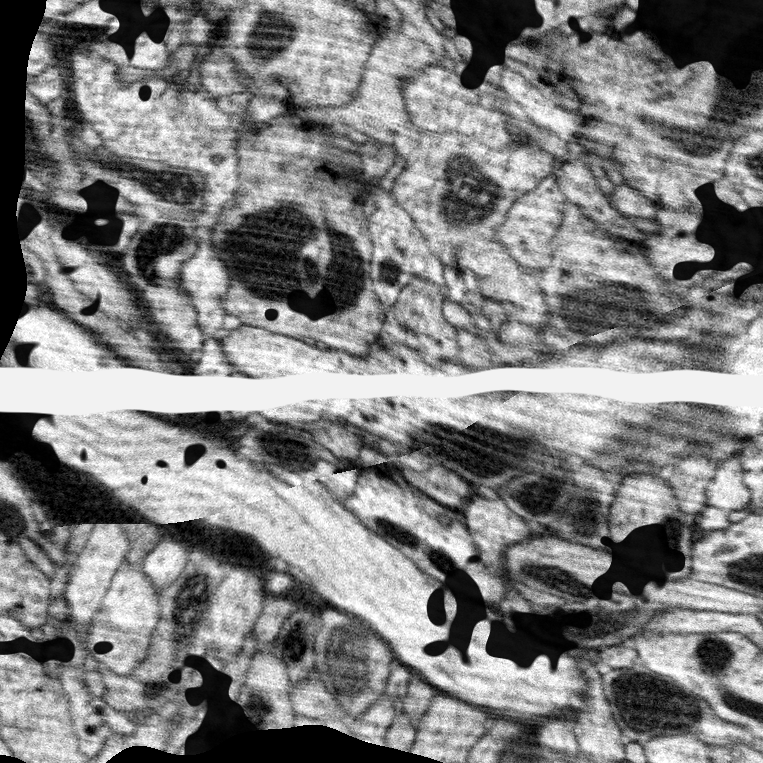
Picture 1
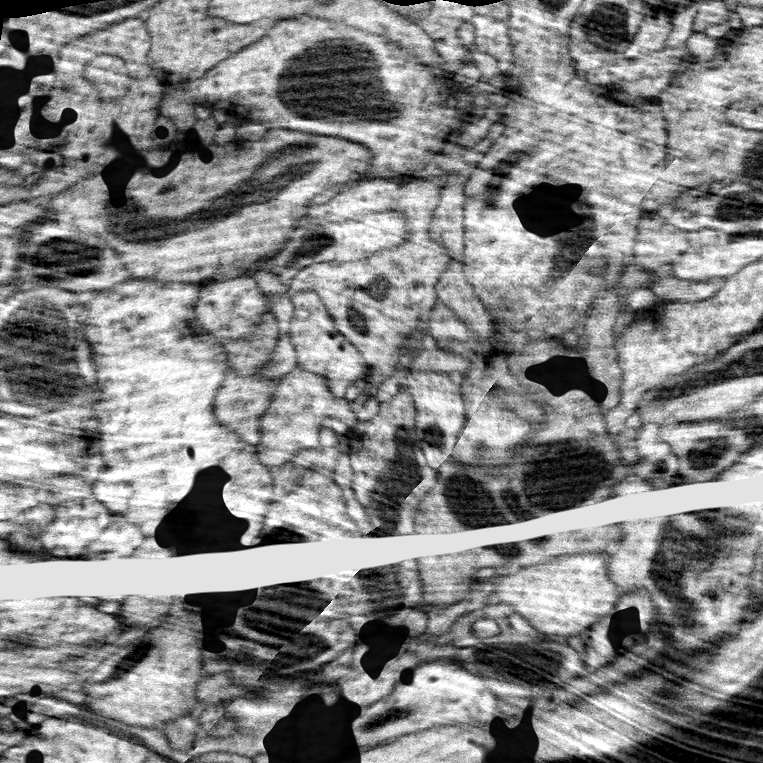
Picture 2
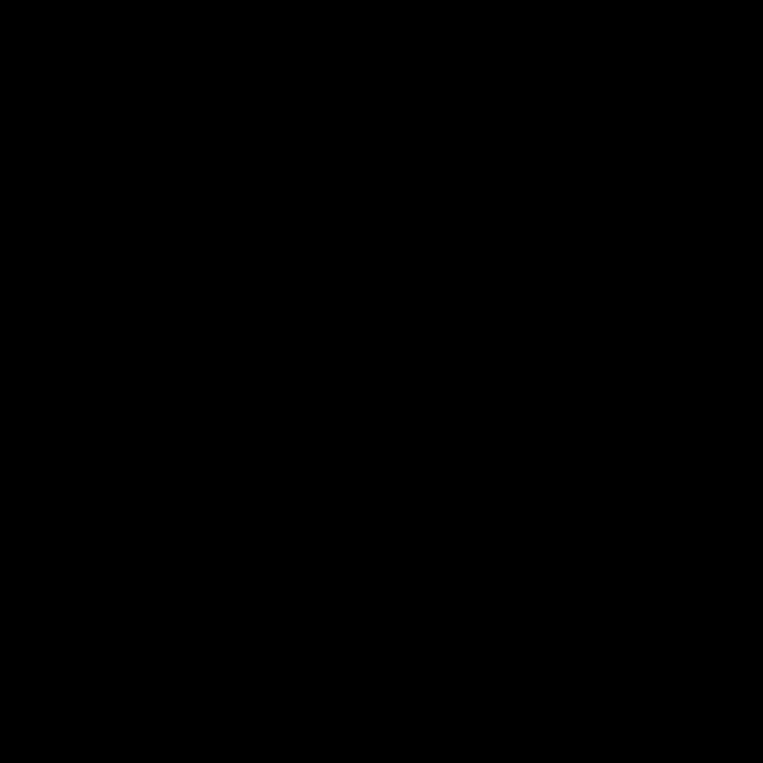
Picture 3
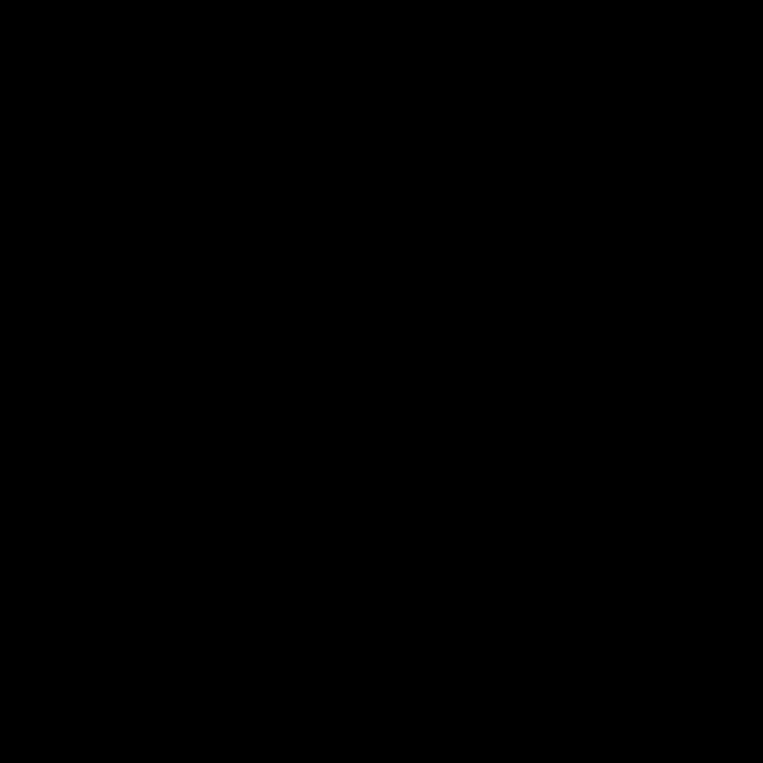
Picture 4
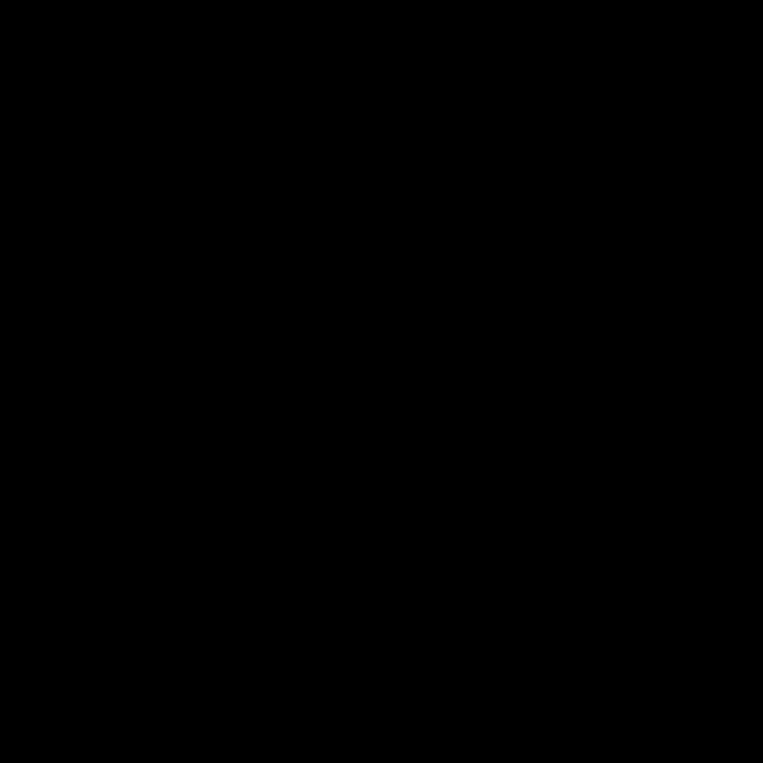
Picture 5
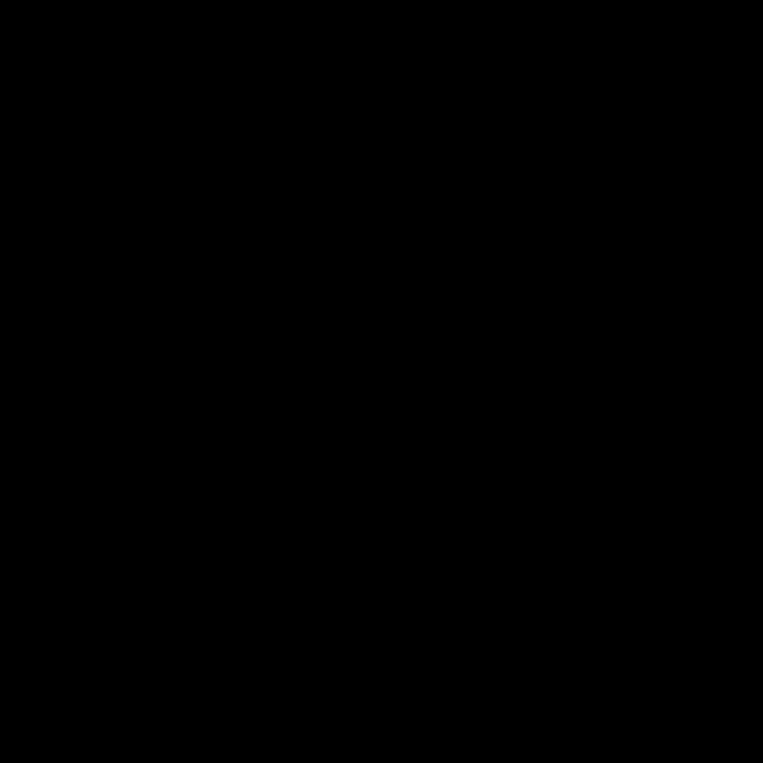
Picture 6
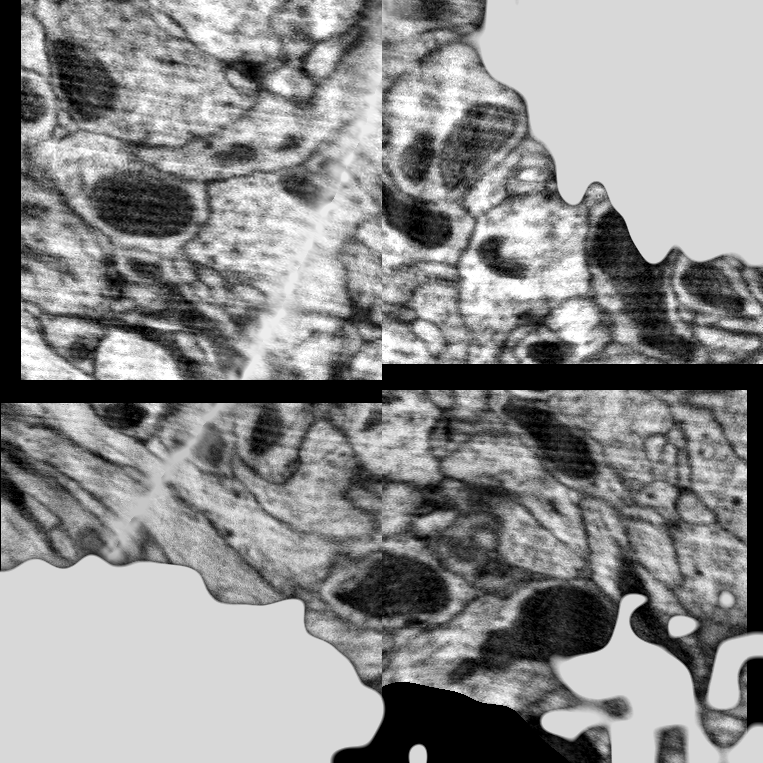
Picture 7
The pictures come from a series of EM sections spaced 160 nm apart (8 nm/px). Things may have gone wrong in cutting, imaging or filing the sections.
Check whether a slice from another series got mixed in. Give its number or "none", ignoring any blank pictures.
none

